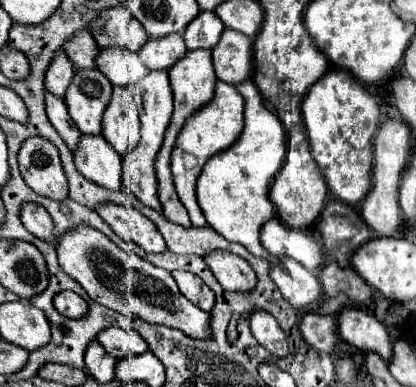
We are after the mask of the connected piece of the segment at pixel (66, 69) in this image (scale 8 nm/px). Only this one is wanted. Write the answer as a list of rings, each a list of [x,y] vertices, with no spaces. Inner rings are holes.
[[[64,52],[56,54],[48,72],[46,72],[46,90],[58,98],[64,98],[66,96],[66,90],[72,82],[72,76],[74,76],[74,66],[72,62],[66,58]]]

